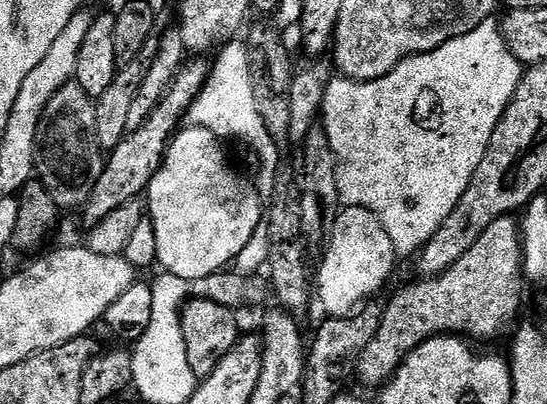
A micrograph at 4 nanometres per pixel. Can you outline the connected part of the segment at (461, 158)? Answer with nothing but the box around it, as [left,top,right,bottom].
[320,20,523,259]

